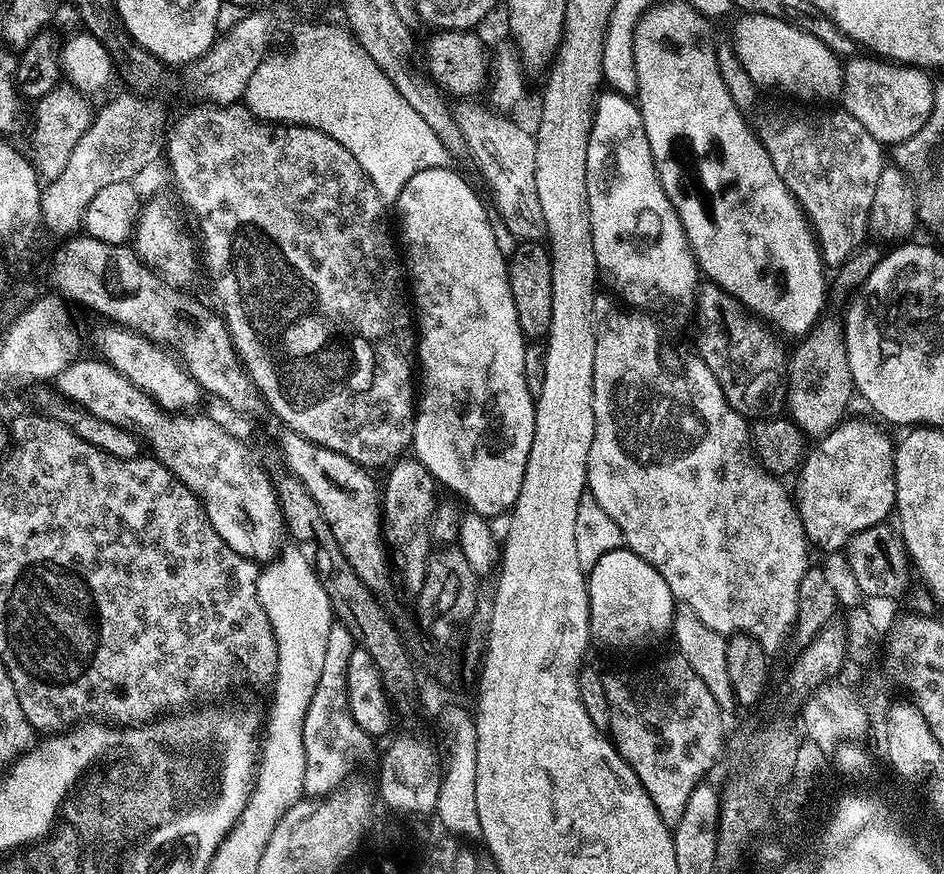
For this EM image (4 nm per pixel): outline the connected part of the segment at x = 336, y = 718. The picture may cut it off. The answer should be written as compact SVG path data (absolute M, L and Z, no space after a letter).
M334 622L326 640L325 662L317 689L310 698L302 728L306 767L303 790L307 797L319 798L337 791L350 774L352 766L364 763L372 754L373 737L370 737L354 721L350 713L349 692L346 686L346 671L350 655L356 647L355 640L344 624Z

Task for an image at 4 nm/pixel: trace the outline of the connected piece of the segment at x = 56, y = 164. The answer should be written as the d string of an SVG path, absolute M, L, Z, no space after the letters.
M61 82L54 90L50 90L50 94L35 101L36 125L32 128L30 159L41 181L49 182L62 174L74 146L78 145L78 140L86 134L86 130L92 127L94 108L92 112L92 104L84 96L87 95L75 83Z

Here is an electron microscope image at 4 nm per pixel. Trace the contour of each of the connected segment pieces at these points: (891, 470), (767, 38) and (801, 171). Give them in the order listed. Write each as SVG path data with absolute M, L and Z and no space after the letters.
M845 419L815 441L816 449L813 452L811 449L805 455L804 462L798 469L794 503L800 512L804 535L807 536L809 545L816 547L817 544L818 547L825 548L825 553L839 553L860 531L885 523L893 515L896 506L894 440L879 428L879 423L876 424L871 424L868 420Z
M750 12L739 17L736 29L732 32L730 43L742 62L747 74L760 90L769 88L772 92L785 92L788 97L796 102L816 102L812 100L832 100L841 95L844 90L844 69L842 60L837 53L830 51L821 40L814 38L814 34L806 34L798 26L785 20L770 18L766 14Z
M780 104L777 108L761 107L754 116L754 132L764 152L770 154L772 168L778 170L778 178L787 186L791 199L804 209L804 215L816 237L821 260L829 269L836 270L865 243L864 236L869 235L870 202L874 202L878 174L882 174L886 167L886 152L880 141L870 134L870 130L866 130L866 126L862 126L862 122L858 122L858 118L849 112L815 112L812 106L788 104Z

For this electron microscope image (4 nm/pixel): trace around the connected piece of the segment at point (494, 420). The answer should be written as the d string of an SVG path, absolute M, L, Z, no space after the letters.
M452 166L431 168L414 174L414 178L410 178L406 186L402 186L402 194L394 205L394 211L400 215L398 240L402 245L402 264L410 281L410 300L414 305L414 324L418 329L418 399L411 451L415 459L422 461L426 470L430 470L437 485L444 487L445 484L449 488L447 491L458 497L467 507L469 504L472 507L469 509L475 515L485 518L500 515L503 517L514 507L522 490L522 478L526 474L526 462L530 458L530 446L534 442L536 401L534 395L527 389L526 376L523 373L526 337L518 326L518 310L514 310L514 294L510 294L506 252L500 249L500 244L496 241L496 232L488 221L488 212L484 209L479 194L455 172L454 168Z

